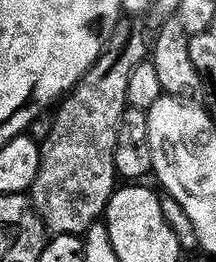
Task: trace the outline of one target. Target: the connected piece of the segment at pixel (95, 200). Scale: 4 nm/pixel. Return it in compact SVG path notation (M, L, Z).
M121 20L107 42L104 54L88 71L86 77L67 96L56 113L55 129L50 137L41 144L41 161L35 185L30 192L33 207L44 222L45 228L53 236L79 235L84 236L95 223L101 222L102 216L118 189L119 175L114 165L117 153L118 134L124 124L128 106L130 77L138 65L147 62L150 55L150 37L140 29L134 29L131 20Z

